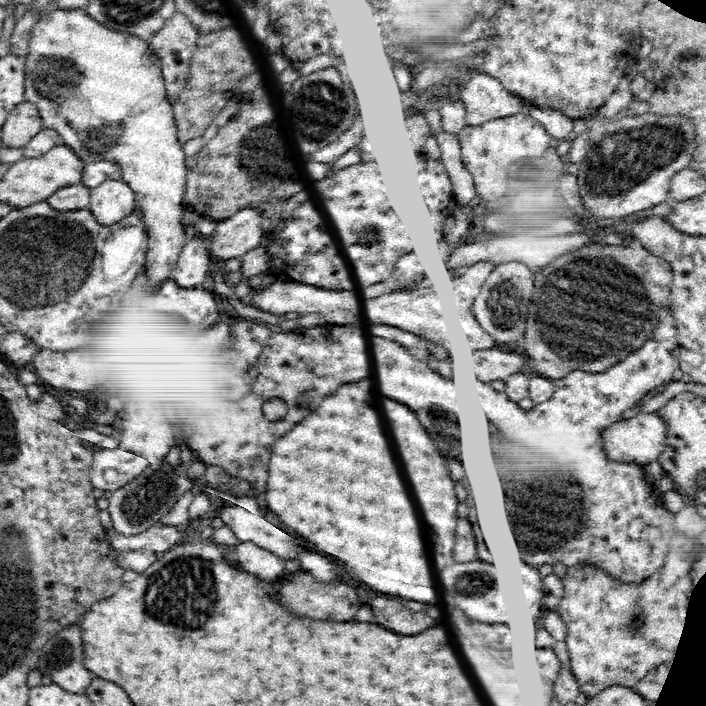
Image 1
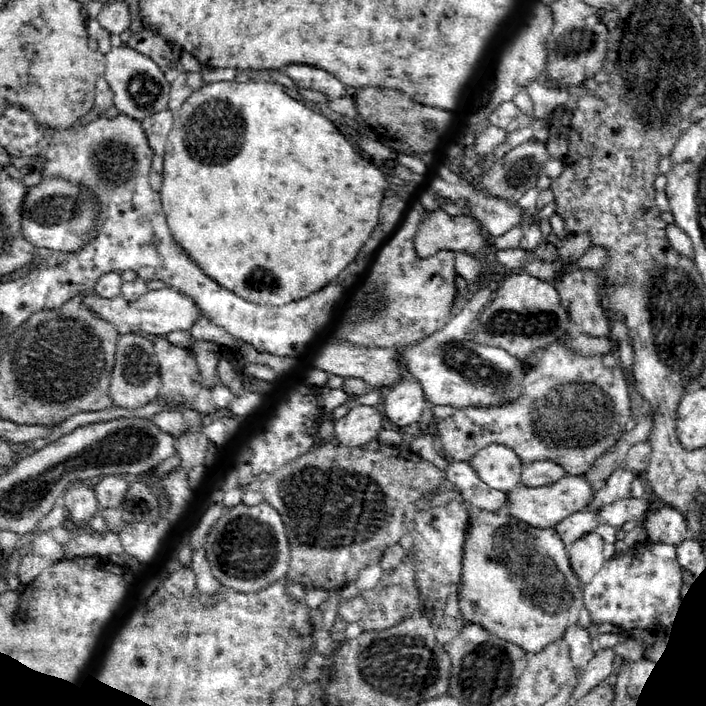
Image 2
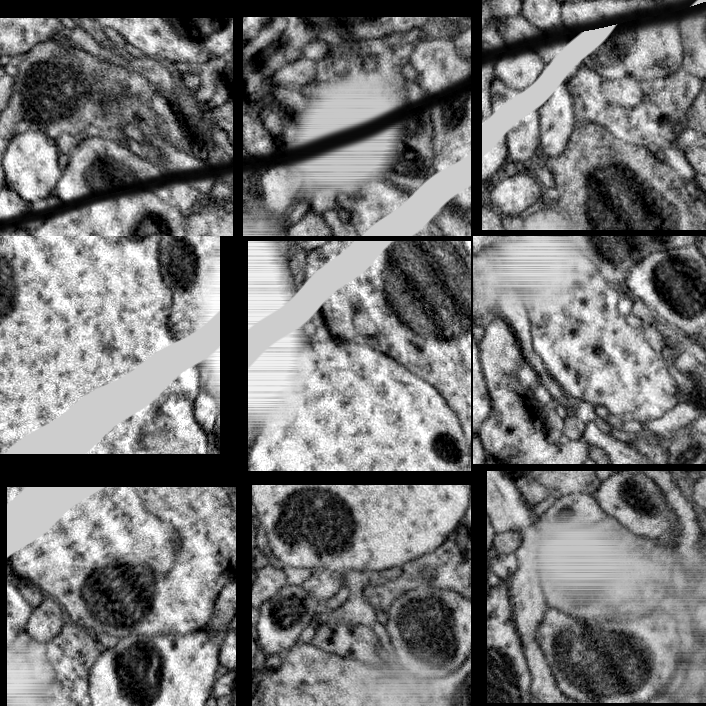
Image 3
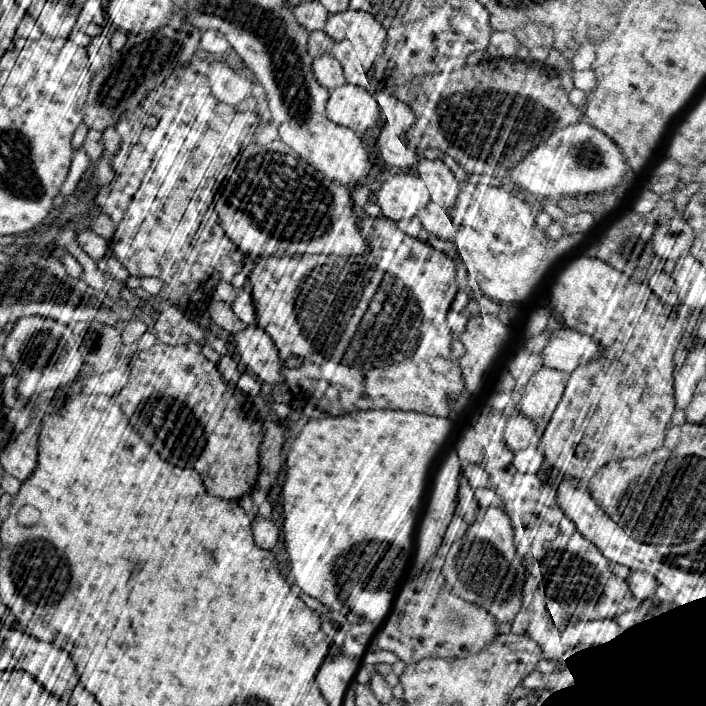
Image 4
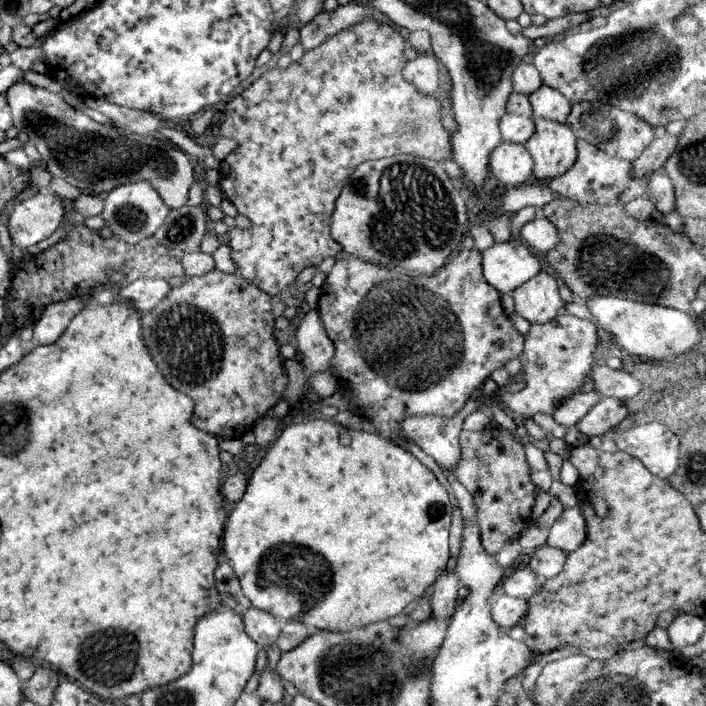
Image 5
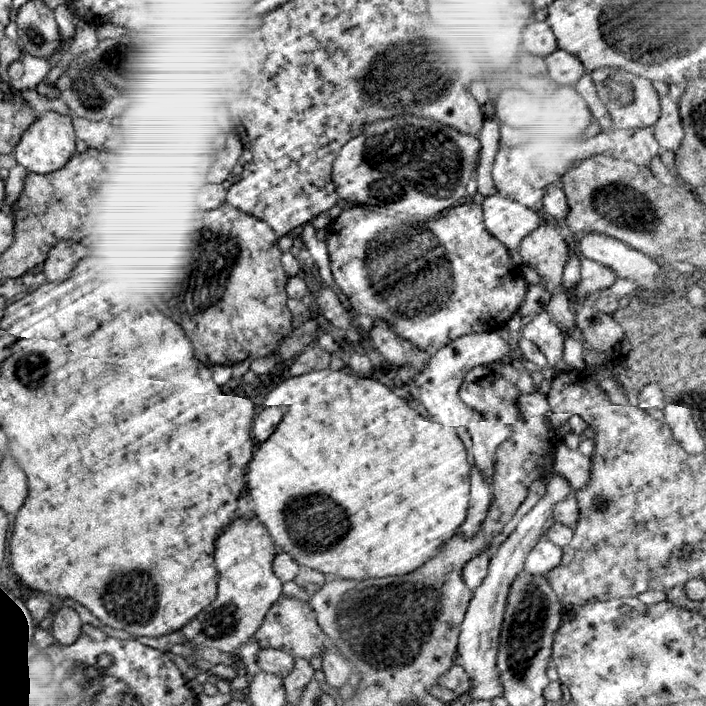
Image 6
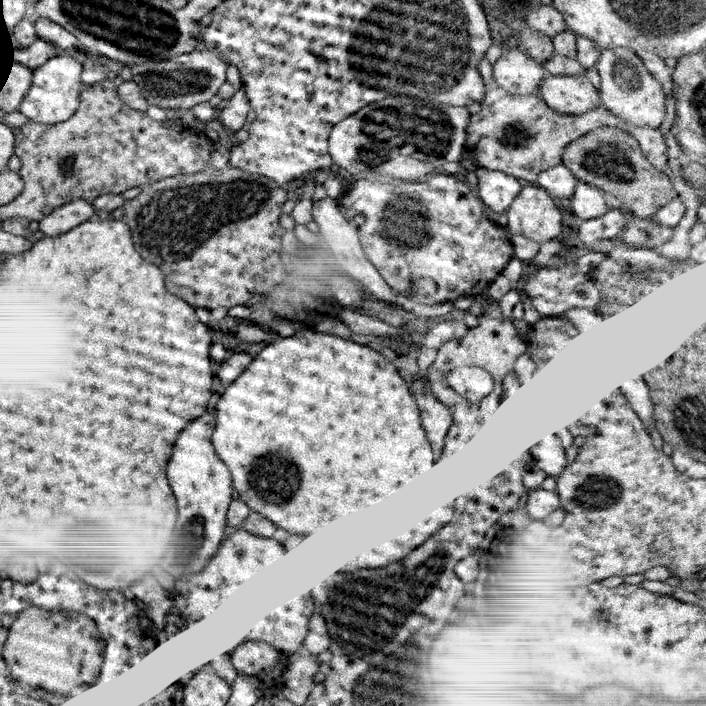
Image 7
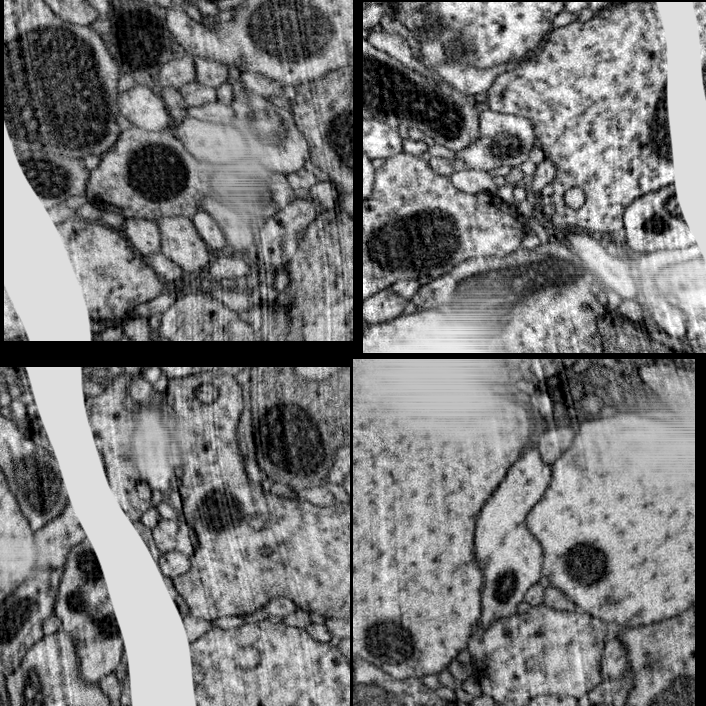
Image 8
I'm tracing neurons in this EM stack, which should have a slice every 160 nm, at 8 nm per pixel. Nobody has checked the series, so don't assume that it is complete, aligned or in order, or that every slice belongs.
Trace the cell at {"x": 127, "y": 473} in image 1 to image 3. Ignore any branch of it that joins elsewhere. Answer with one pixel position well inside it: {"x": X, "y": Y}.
{"x": 280, "y": 185}

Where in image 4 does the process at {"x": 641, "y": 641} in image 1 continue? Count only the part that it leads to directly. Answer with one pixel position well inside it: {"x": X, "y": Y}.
{"x": 441, "y": 696}

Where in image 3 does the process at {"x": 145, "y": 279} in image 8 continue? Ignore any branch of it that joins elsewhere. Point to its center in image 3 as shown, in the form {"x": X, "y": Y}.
{"x": 436, "y": 302}

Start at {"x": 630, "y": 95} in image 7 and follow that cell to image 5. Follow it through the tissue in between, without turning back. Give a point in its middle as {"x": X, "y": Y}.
{"x": 623, "y": 136}

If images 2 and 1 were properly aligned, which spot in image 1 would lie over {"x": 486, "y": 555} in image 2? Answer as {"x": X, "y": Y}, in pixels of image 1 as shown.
{"x": 129, "y": 117}

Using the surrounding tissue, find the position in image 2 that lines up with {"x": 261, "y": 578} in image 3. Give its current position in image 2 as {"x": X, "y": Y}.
{"x": 174, "y": 64}

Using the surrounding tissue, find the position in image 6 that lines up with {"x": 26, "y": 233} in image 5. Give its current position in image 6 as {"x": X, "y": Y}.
{"x": 34, "y": 162}

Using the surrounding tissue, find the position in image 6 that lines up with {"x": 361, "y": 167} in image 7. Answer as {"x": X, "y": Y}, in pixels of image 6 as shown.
{"x": 364, "y": 205}

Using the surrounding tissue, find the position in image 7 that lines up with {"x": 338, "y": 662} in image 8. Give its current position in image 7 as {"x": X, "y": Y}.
{"x": 692, "y": 623}

